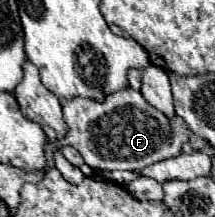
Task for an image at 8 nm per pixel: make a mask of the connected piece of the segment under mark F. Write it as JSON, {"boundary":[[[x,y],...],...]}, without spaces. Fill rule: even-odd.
{"boundary":[[[130,86],[104,96],[104,100],[80,96],[70,98],[62,102],[62,112],[68,132],[64,138],[46,142],[48,170],[54,168],[54,150],[64,146],[76,148],[84,162],[94,170],[138,170],[148,164],[178,156],[182,146],[190,142],[192,136],[192,130],[180,116],[164,116],[144,100],[140,90]]]}

